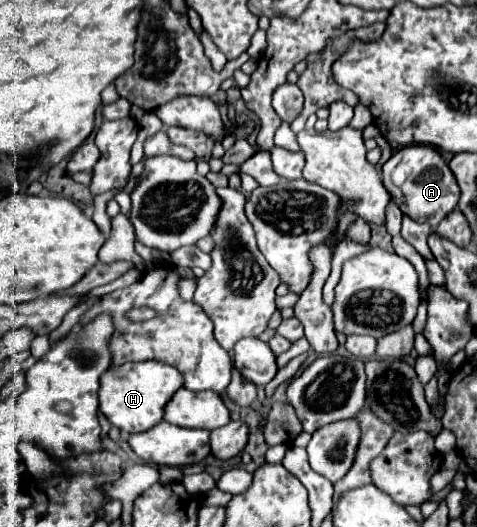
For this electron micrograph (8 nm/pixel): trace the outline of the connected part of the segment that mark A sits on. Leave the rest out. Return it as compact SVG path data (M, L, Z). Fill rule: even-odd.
M412 144L394 152L382 166L382 184L402 214L416 218L416 222L428 222L432 228L436 228L440 220L456 208L460 198L460 188L450 166L432 146Z

